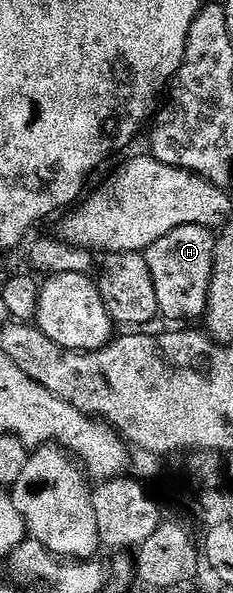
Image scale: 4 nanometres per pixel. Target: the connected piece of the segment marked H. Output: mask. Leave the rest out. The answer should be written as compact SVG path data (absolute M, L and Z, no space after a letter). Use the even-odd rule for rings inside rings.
M182 225L173 227L173 231L161 235L161 239L142 250L162 316L172 317L175 323L186 322L183 321L186 317L204 316L215 254L215 238L216 234L206 225Z

